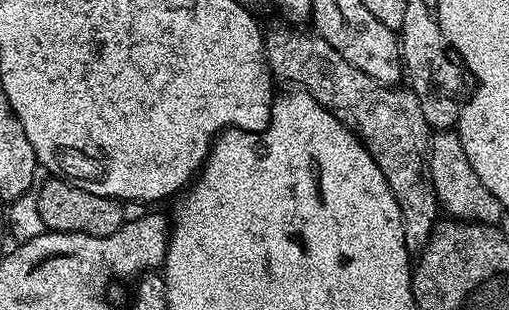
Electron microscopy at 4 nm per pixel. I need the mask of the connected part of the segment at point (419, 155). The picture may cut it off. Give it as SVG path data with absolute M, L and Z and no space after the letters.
M293 25L274 26L265 31L266 39L266 64L275 79L283 78L295 87L307 90L315 100L334 113L341 122L353 130L360 141L366 145L366 150L376 160L380 172L384 172L384 180L388 180L388 188L392 188L392 196L400 204L402 223L404 224L404 244L412 252L420 252L428 244L432 236L434 226L440 221L440 207L438 198L434 195L434 185L430 183L430 171L428 169L428 155L430 153L430 135L432 127L424 120L422 106L414 91L398 86L382 86L372 76L364 76L360 68L348 64L332 44L328 44L313 33L305 34L302 28Z

